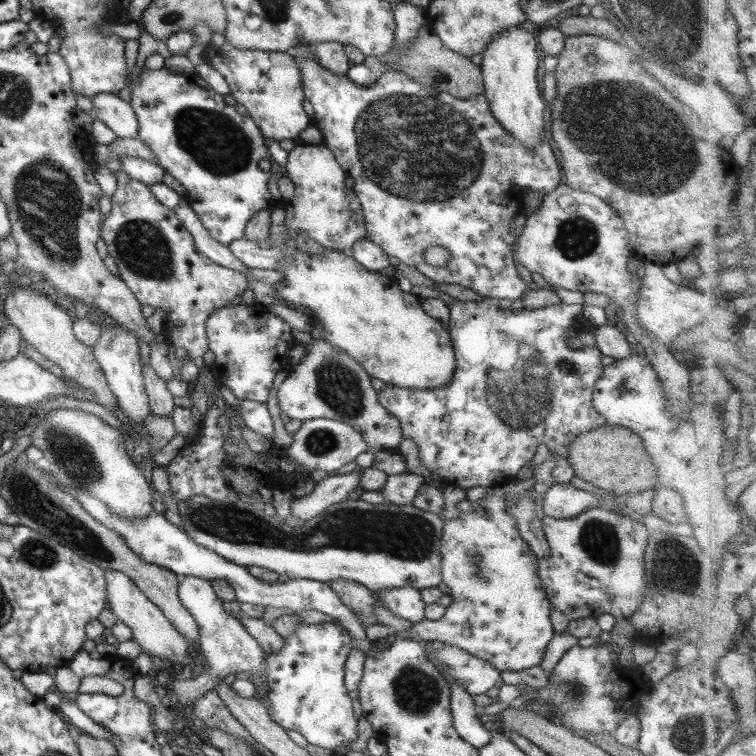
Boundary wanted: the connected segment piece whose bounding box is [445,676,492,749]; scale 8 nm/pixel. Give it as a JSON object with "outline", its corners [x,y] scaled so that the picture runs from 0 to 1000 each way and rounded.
{"outline":[[[593,897],[595,909],[595,943],[598,947],[598,960],[602,968],[618,984],[630,991],[636,989],[648,980],[651,966],[643,967],[631,948],[631,937],[626,934],[623,921],[615,915],[611,907]]]}

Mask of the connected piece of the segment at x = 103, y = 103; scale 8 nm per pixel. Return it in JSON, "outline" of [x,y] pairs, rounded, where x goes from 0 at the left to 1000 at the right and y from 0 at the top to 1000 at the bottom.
{"outline":[[[131,123],[122,127],[124,156],[144,168],[155,181],[180,183],[183,161],[176,144],[155,124]]]}

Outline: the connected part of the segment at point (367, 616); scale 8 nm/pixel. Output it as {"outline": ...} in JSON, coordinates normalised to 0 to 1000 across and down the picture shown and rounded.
{"outline":[[[439,767],[437,778],[446,791],[474,817],[480,829],[497,825],[493,784],[466,767]]]}

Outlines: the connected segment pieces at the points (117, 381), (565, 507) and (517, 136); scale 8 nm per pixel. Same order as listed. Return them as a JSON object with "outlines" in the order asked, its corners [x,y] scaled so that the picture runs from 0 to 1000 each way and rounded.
{"outlines":[[[[155,429],[144,434],[136,434],[132,446],[120,462],[131,487],[136,491],[142,511],[152,525],[155,538],[157,538],[157,542],[165,552],[171,553],[171,557],[173,557],[176,562],[184,562],[184,560],[187,560],[192,552],[197,552],[198,548],[197,537],[194,537],[197,529],[194,520],[190,517],[190,505],[187,495],[188,481],[184,479],[184,467],[179,446],[171,443],[163,433]]],[[[753,639],[733,640],[717,656],[717,679],[726,685],[751,687],[795,667],[786,653],[763,648]]],[[[688,33],[663,40],[646,56],[632,87],[640,111],[639,126],[646,135],[649,153],[689,193],[706,193],[718,181],[718,148],[724,135],[710,115],[709,87],[713,87],[713,77],[708,45],[709,42],[692,41]]]]}

